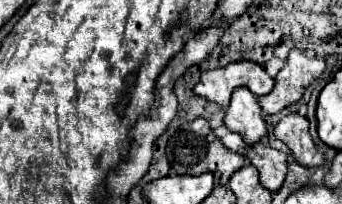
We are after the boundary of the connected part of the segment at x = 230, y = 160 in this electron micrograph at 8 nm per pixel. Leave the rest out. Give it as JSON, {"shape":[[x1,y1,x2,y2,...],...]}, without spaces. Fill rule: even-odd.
{"shape":[[198,118,194,122,182,124,178,128,178,132,174,132,174,136,170,136,168,146,166,146,166,156,168,156,172,170,178,176,186,176,186,174,188,176,200,176,204,172,220,172,220,184,222,186,226,186,230,176,244,166,244,158,222,146,222,142,216,138,216,134,212,132,206,118]]}

